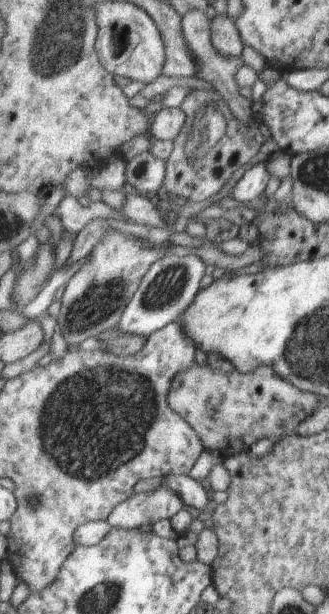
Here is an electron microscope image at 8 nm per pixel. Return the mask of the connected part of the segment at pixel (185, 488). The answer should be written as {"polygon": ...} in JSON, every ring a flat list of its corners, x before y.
{"polygon":[[187,474,163,476,158,480,158,488,160,487,173,490,186,506,192,506,200,511,209,510,214,506,210,500,210,492,204,488,204,481,195,480]]}

